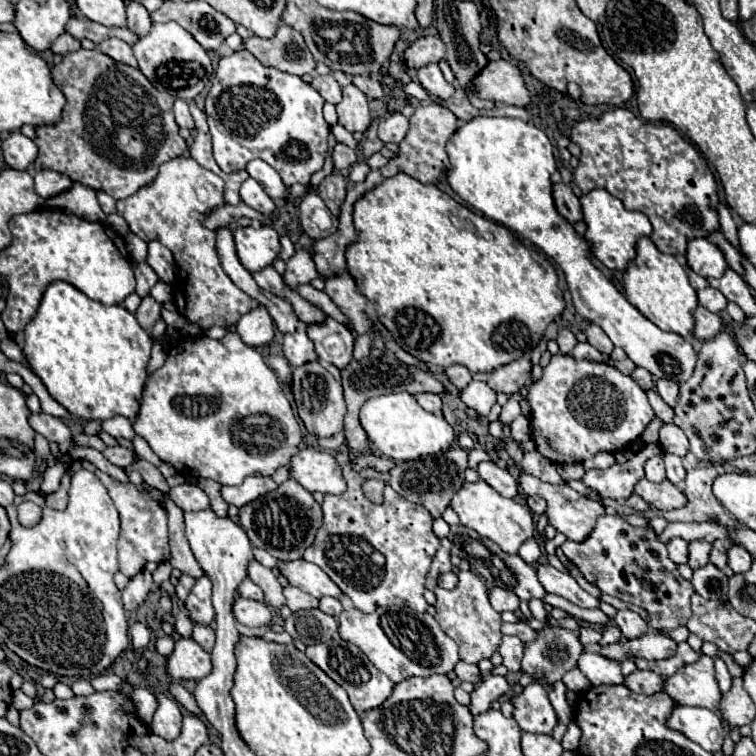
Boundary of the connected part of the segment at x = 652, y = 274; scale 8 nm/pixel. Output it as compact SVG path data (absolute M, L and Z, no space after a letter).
M642 237L638 241L636 261L632 261L624 273L624 289L628 301L662 331L672 331L682 337L692 335L694 309L698 307L696 291L688 283L688 275L678 259L674 255L660 253L648 237Z

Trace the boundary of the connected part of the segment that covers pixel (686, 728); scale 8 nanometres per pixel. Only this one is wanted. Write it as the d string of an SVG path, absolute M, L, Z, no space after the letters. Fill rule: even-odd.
M674 707L674 713L668 719L668 725L680 733L684 733L688 739L698 743L702 749L716 753L722 749L724 741L724 729L720 717L702 707Z

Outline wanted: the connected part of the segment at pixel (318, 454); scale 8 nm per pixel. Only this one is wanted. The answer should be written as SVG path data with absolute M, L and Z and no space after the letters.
M302 449L298 455L292 457L290 473L310 493L320 491L340 495L346 491L342 467L338 465L334 453L326 449Z

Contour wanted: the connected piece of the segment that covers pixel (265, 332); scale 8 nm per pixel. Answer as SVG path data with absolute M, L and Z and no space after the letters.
M264 305L246 313L236 323L236 329L238 329L238 335L242 337L242 341L250 347L266 345L274 337L274 321L272 321L272 317Z

